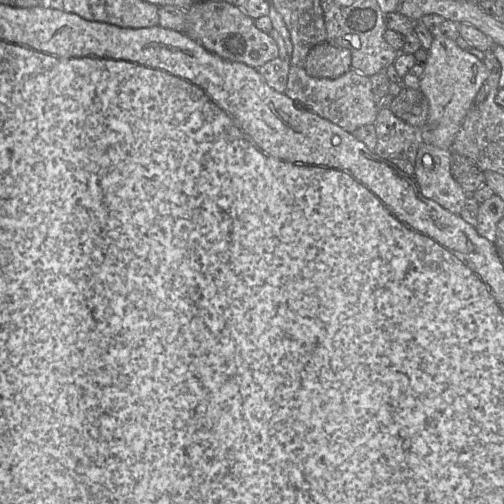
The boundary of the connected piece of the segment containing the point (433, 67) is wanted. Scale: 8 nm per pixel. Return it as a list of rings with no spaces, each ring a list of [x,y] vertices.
[[[434,37],[420,81],[420,91],[428,100],[428,119],[422,129],[423,142],[450,149],[456,134],[475,103],[475,97],[486,82],[488,71],[482,61],[462,50],[455,41]]]

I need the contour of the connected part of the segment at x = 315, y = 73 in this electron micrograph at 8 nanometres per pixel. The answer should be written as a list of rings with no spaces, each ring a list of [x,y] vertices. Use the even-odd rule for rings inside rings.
[[[329,42],[317,44],[308,53],[304,69],[315,78],[336,79],[352,69],[351,52]]]

